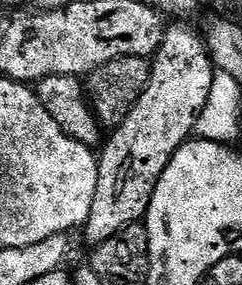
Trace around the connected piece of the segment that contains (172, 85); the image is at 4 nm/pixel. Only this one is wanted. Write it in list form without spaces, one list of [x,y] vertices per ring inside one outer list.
[[[174,25],[162,38],[162,43],[152,56],[150,64],[150,80],[144,89],[144,93],[136,101],[136,105],[128,113],[121,127],[113,128],[110,140],[106,148],[100,151],[98,161],[98,184],[96,185],[96,197],[92,197],[92,213],[88,215],[88,221],[84,228],[89,246],[95,248],[104,241],[116,237],[128,225],[145,220],[146,210],[150,208],[152,193],[174,154],[181,149],[195,134],[197,119],[200,117],[209,93],[212,91],[214,72],[216,70],[210,53],[206,49],[206,40],[198,35],[190,25]]]

